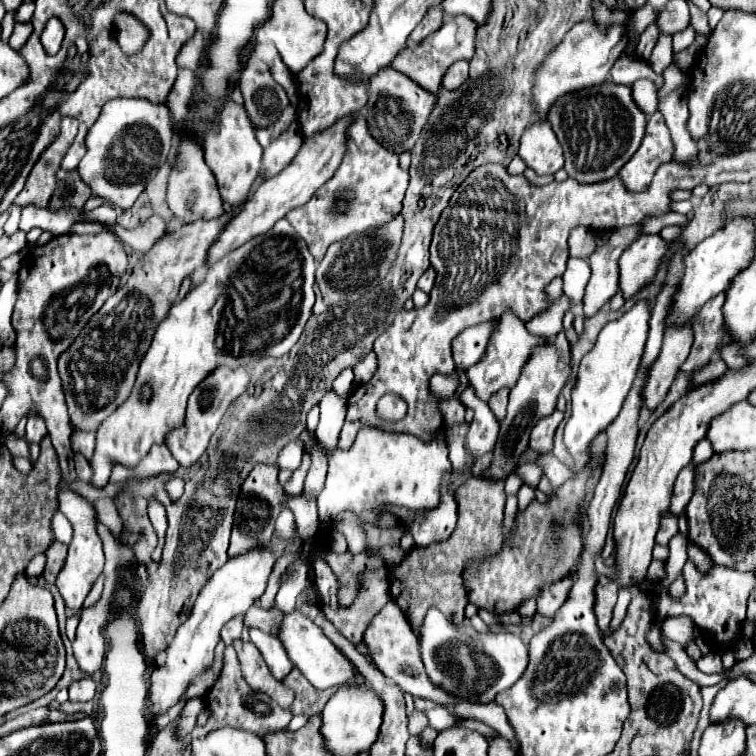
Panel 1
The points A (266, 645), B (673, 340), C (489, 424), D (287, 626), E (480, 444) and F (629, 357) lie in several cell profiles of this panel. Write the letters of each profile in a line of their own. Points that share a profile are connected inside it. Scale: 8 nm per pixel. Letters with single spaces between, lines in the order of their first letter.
A
B
C E
D
F

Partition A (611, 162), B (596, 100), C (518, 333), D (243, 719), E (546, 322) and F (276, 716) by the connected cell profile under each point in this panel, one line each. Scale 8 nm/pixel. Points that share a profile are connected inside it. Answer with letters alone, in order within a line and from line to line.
A B
C
D F
E

